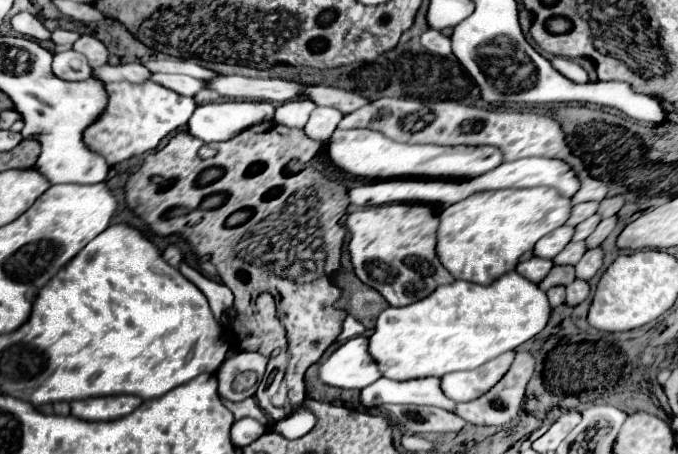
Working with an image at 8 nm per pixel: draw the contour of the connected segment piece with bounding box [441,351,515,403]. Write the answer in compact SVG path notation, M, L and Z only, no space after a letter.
M509 351L481 365L479 369L449 373L441 377L441 389L449 399L457 403L473 401L481 397L481 393L487 393L489 389L493 389L493 385L497 385L497 381L505 377L505 373L509 371L509 365L513 365L513 357L515 357L515 351Z

